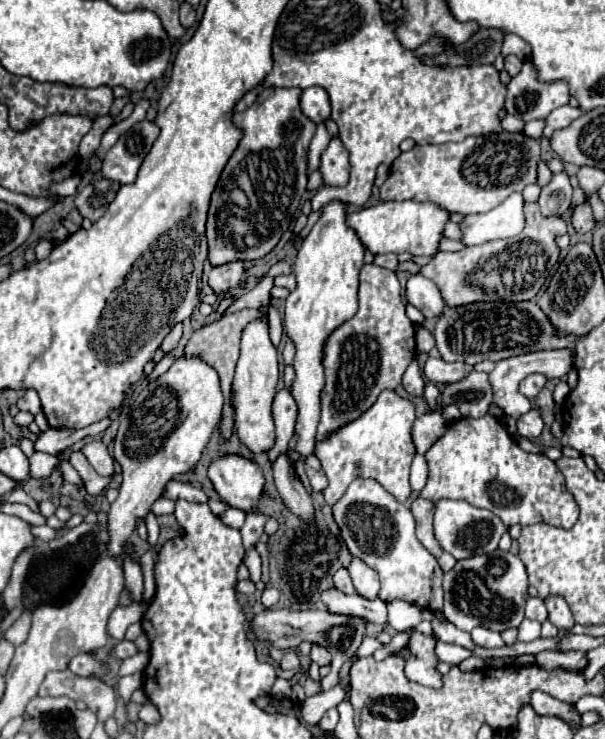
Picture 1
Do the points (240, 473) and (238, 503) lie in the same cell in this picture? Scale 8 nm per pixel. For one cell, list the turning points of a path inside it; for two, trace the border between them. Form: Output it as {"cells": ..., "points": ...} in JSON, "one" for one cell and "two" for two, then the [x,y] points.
{"cells":"one","points":[[234,489]]}

